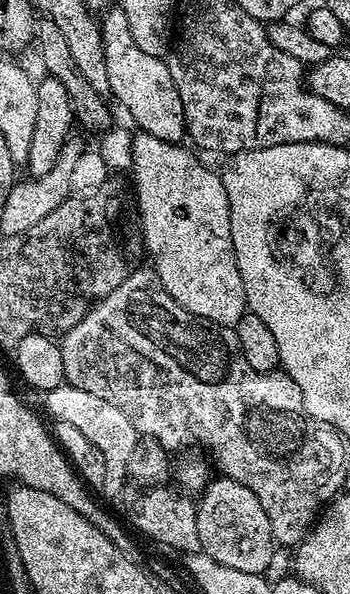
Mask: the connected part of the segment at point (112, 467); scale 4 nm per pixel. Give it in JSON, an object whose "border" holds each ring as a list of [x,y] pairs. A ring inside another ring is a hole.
{"border":[[[68,383],[48,390],[44,397],[45,409],[53,419],[75,423],[75,427],[79,427],[79,431],[83,431],[83,435],[87,435],[87,439],[95,443],[95,447],[107,463],[108,480],[110,482],[119,480],[124,475],[125,468],[133,457],[133,448],[139,440],[137,428],[131,423],[131,419],[127,419],[127,415],[123,415],[119,407],[111,407],[111,403],[99,399],[99,395],[91,395],[91,391],[83,391]]]}

